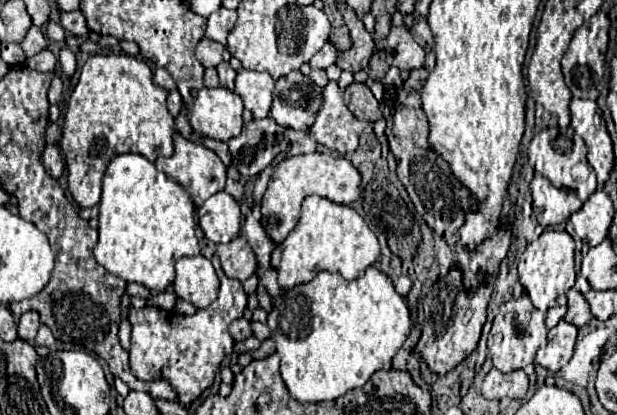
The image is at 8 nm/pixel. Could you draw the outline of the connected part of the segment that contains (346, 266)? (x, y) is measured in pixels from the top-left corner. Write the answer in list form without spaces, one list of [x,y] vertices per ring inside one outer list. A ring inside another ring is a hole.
[[[320,195],[304,199],[302,217],[280,247],[282,261],[278,267],[278,283],[282,290],[306,283],[320,271],[340,273],[344,279],[358,279],[380,255],[378,237],[370,231],[366,221],[352,207],[332,203]]]

